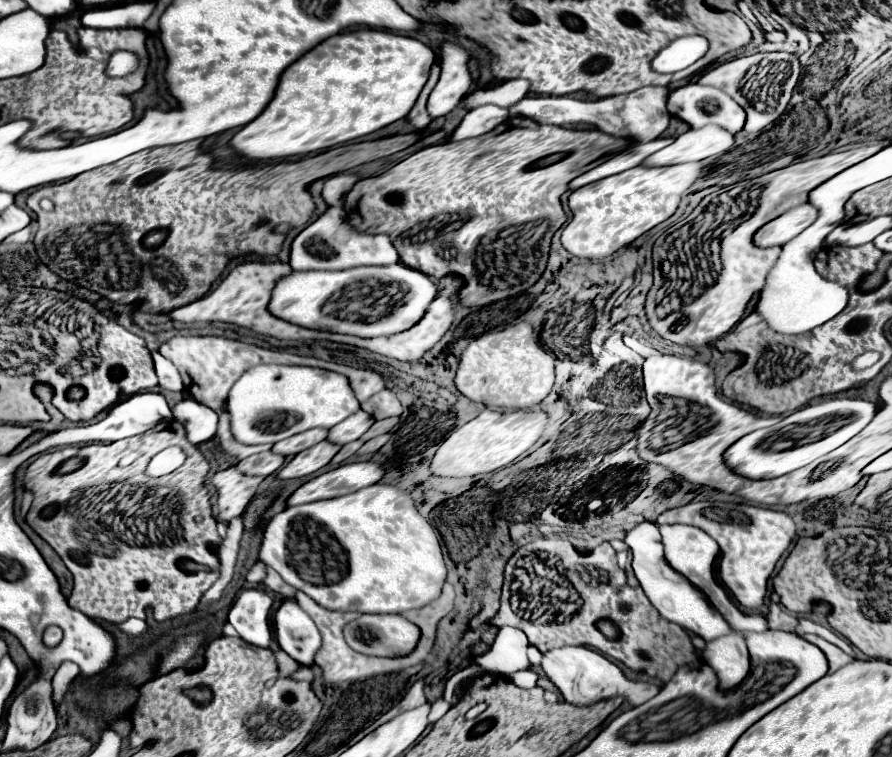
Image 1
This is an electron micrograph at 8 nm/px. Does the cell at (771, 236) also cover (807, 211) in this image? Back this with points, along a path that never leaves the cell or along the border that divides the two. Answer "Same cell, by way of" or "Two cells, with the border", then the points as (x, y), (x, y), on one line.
Same cell, by way of (789, 222)

